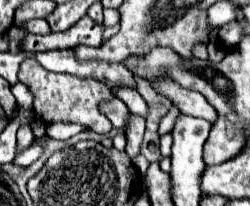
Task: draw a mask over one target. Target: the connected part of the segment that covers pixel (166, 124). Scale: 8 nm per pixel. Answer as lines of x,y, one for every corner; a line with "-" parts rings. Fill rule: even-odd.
172,106
170,108
170,112
160,120
160,126
158,126
158,136
164,136
164,134
168,134
170,130
172,130
172,126
174,126
174,120
178,118
178,110
176,110
176,106

